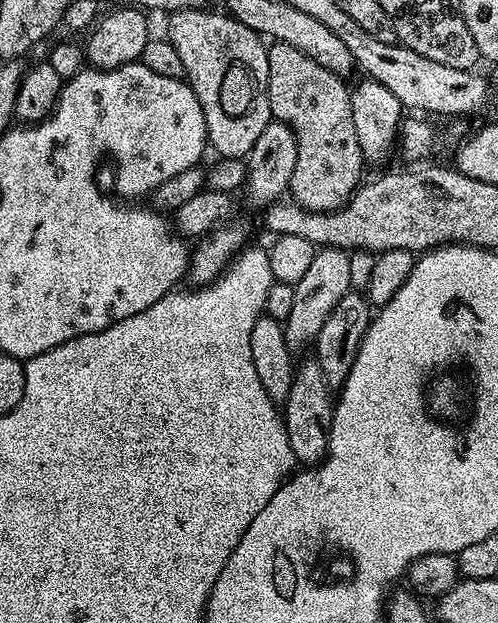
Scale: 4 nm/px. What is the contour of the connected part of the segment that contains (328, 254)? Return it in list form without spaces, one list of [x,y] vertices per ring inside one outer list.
[[[316,248],[309,267],[305,267],[305,275],[301,275],[301,279],[294,285],[293,311],[289,311],[286,321],[282,322],[284,337],[292,350],[298,351],[302,345],[310,346],[338,300],[352,292],[348,254],[345,249]]]

